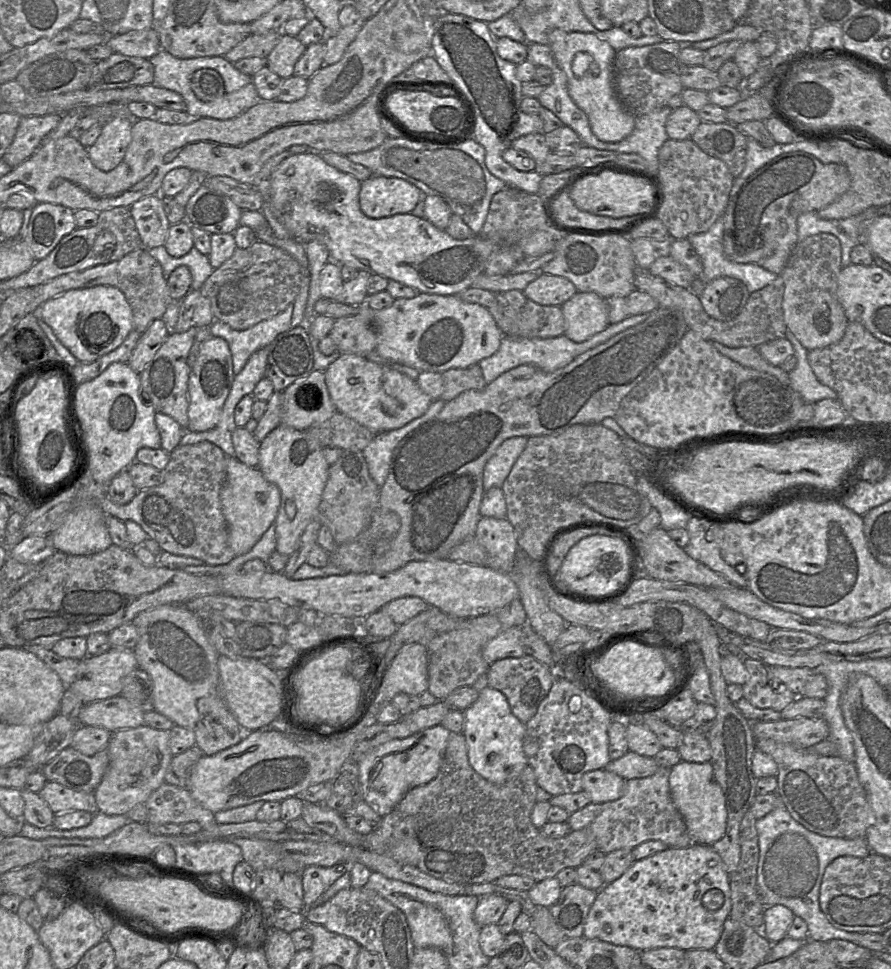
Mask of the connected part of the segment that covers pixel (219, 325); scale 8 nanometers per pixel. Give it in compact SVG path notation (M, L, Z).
M290 303L275 317L263 320L245 330L235 330L222 321L213 321L209 326L211 335L227 341L232 356L234 375L241 372L255 351L267 347L279 334L292 328L292 313L293 303Z

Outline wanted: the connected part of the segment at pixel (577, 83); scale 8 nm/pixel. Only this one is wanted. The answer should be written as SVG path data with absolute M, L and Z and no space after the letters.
M555 29L549 33L549 44L558 66L567 77L568 92L575 104L588 117L594 135L604 142L619 142L635 127L635 116L621 104L614 87L616 51L593 33L565 32Z

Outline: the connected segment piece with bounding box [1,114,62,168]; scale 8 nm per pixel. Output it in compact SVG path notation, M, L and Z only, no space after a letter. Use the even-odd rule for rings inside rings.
M62 114L22 117L14 139L1 160L15 168L28 159L60 122Z

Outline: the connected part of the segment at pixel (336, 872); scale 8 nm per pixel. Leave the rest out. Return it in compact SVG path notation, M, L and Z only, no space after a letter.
M341 863L331 867L307 866L300 874L303 887L303 901L306 909L311 905L345 872L352 864Z

